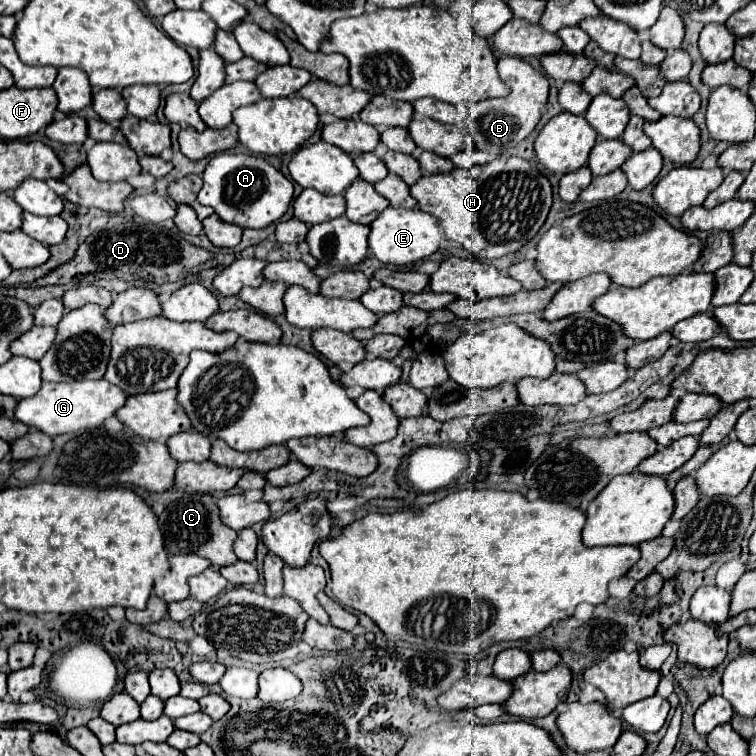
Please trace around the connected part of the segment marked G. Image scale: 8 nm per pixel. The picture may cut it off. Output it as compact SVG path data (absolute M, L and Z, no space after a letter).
M105 379L43 383L37 395L19 401L15 409L15 417L25 425L41 429L43 433L49 433L51 437L55 437L61 433L71 433L71 431L103 425L103 421L115 415L115 411L121 405L125 405L125 401L127 401L127 395L121 389L117 389L117 385Z

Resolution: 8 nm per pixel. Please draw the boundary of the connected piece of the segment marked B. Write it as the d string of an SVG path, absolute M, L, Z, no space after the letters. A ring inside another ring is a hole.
M503 57L497 65L501 81L505 81L511 87L511 93L505 99L485 99L479 103L473 103L469 107L469 113L465 117L465 127L471 133L475 147L479 151L487 151L493 155L503 153L505 149L515 147L519 141L523 141L539 123L547 95L549 95L549 81L545 75L535 71L529 63L525 63L519 57Z

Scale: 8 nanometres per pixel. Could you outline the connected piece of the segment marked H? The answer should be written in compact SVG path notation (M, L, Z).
M497 157L487 165L475 165L471 169L453 169L453 173L441 173L441 175L423 175L413 187L411 195L415 197L417 209L437 217L439 229L445 232L445 237L451 241L457 241L466 250L462 256L466 259L491 259L491 257L503 257L507 253L517 251L527 241L535 237L539 227L545 223L547 213L551 209L551 183L549 179L529 161L521 157Z

